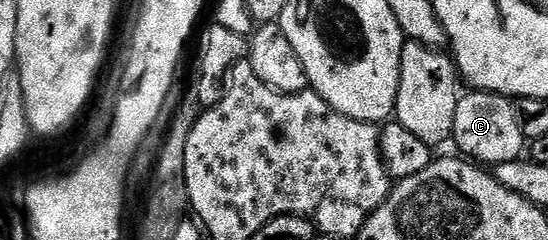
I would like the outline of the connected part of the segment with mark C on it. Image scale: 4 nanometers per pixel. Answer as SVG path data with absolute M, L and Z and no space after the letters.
M463 92L456 107L456 123L452 138L453 144L458 144L457 152L486 167L519 160L528 142L520 131L520 119L514 107L515 102L509 97L503 97L501 93Z

